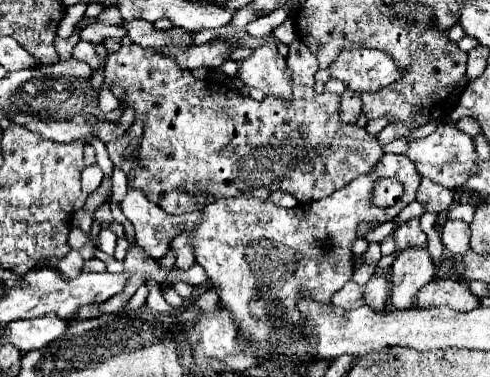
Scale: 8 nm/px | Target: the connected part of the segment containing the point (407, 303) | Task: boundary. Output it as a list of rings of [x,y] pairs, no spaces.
[[[427,248],[401,250],[391,268],[391,306],[407,310],[415,304],[415,294],[421,286],[431,282],[435,268]]]

